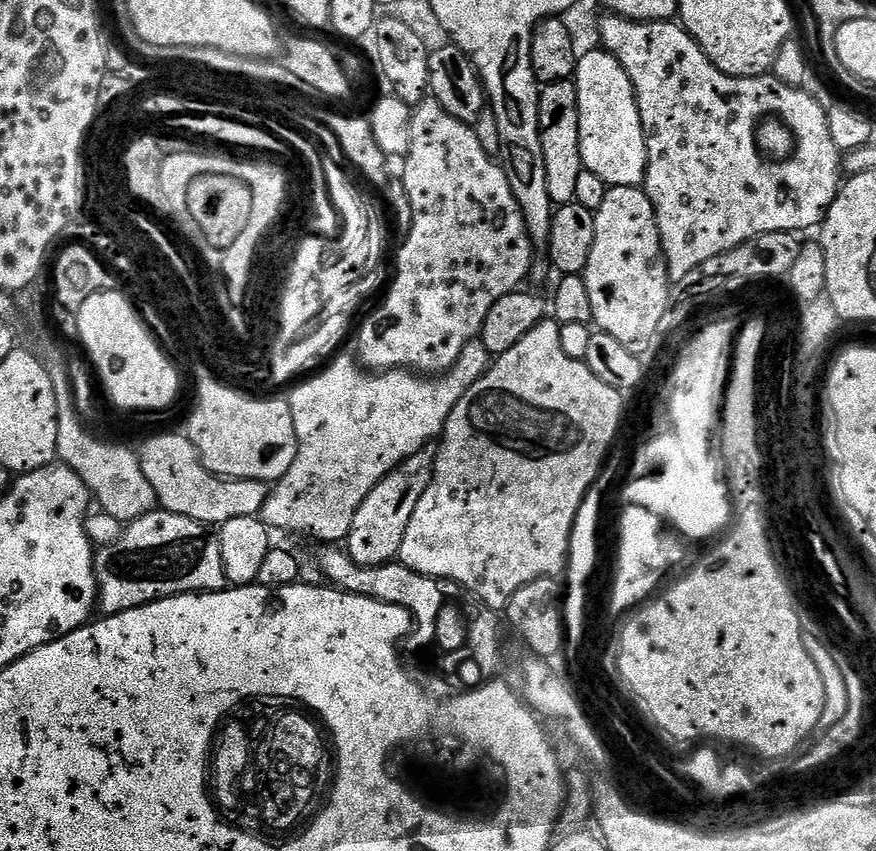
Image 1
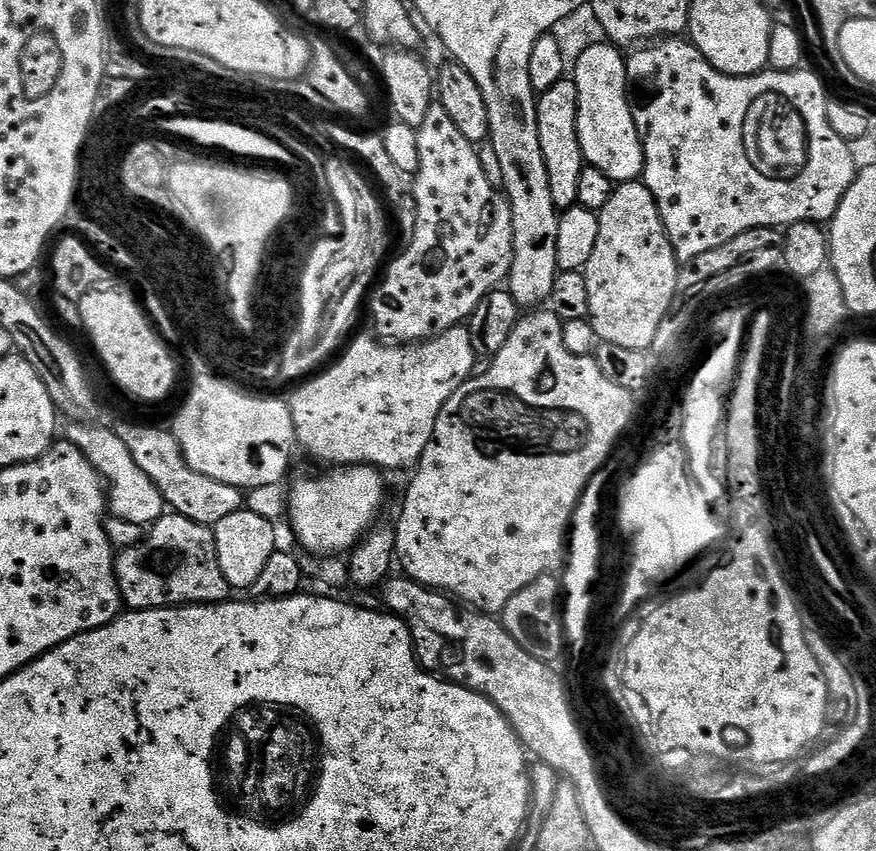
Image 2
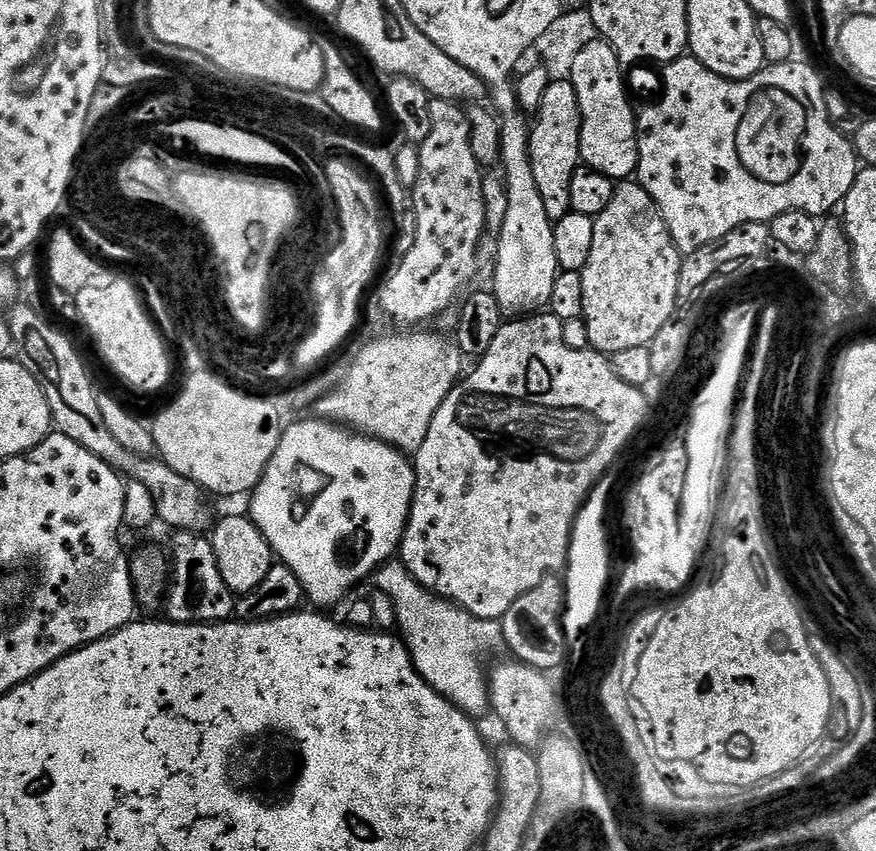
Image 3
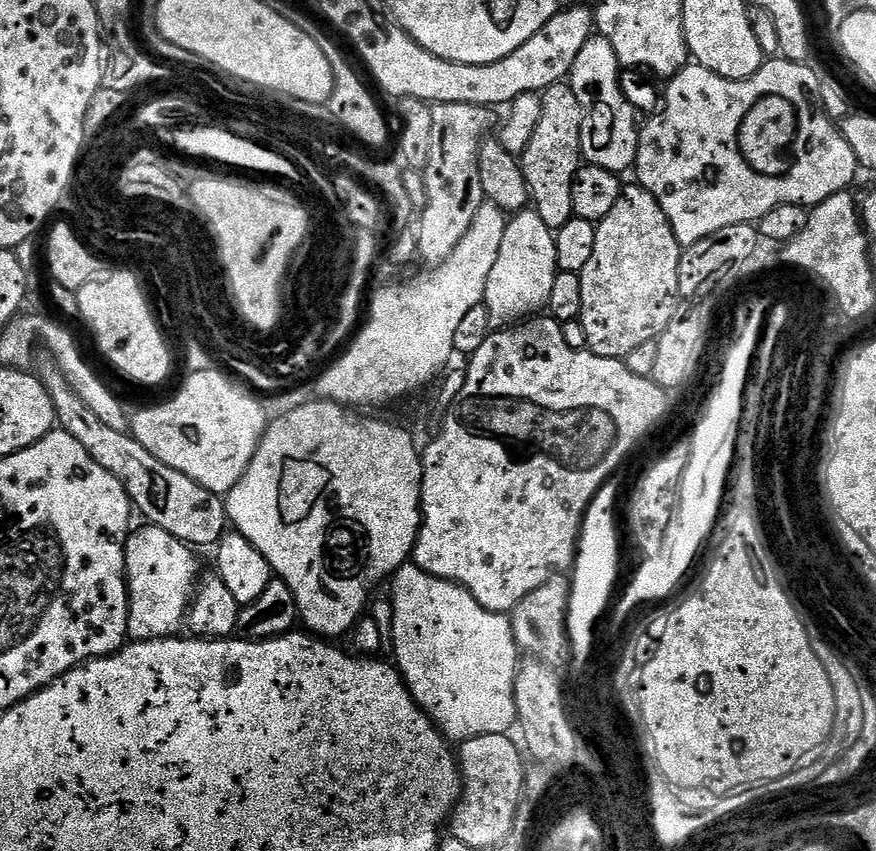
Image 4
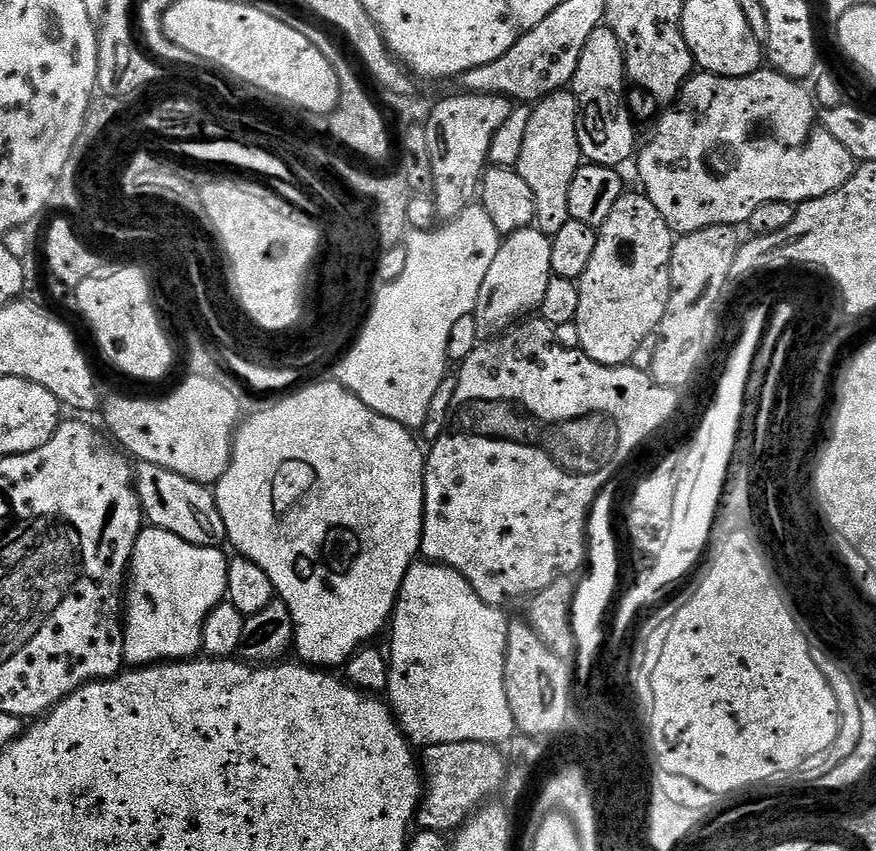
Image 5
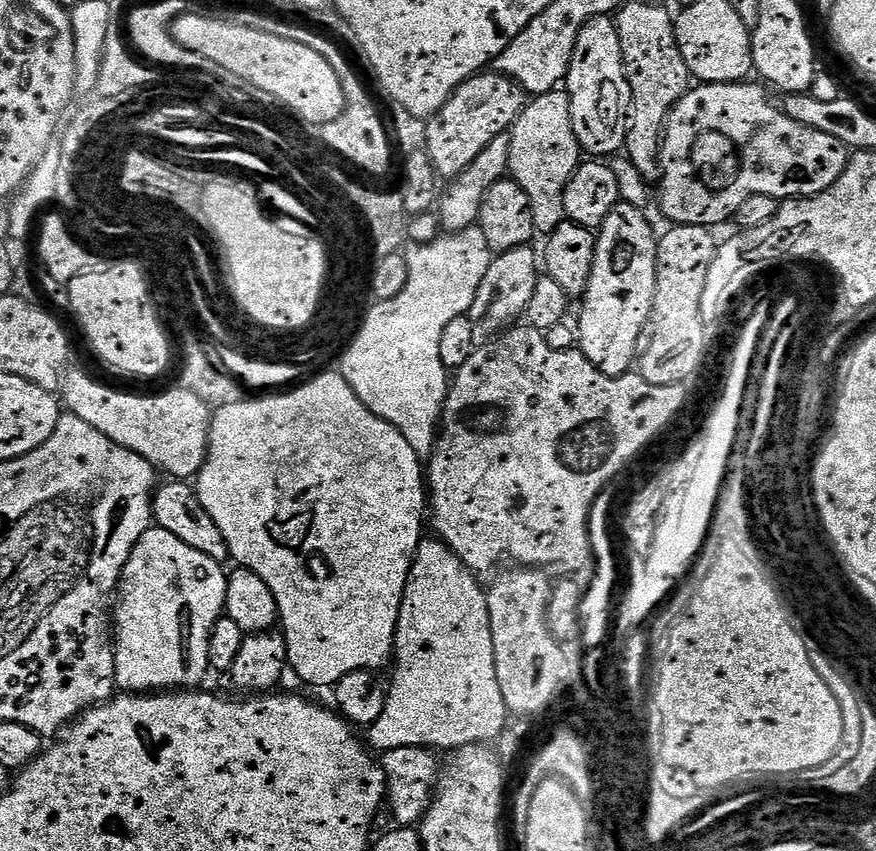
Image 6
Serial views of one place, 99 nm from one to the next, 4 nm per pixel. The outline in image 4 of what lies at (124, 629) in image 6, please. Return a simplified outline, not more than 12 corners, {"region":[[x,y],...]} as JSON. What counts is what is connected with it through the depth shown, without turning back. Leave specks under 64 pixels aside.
{"region":[[158,526],[124,544],[128,635],[185,627],[201,579],[189,545]]}

